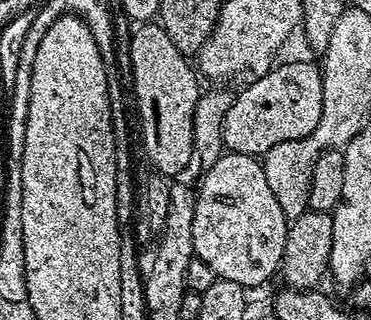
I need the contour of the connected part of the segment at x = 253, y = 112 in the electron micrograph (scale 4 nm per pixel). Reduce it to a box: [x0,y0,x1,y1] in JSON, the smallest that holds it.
[223,62,323,157]

